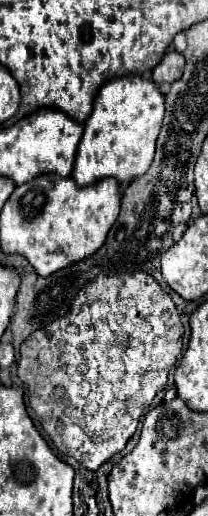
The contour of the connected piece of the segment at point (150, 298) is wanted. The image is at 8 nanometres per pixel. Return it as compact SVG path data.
M97 274L79 290L63 318L37 330L23 342L17 376L29 388L31 410L57 450L75 458L87 470L97 470L125 448L151 400L167 384L167 374L181 352L181 336L183 324L179 312L171 296L151 274Z

